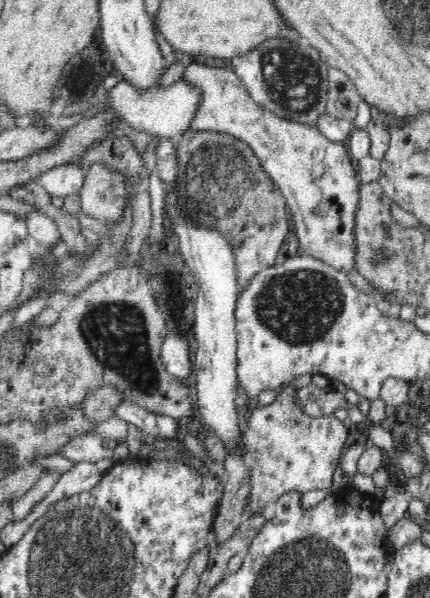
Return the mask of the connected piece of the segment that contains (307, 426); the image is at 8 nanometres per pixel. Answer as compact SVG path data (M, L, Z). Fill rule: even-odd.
M288 386L268 405L253 404L242 438L249 457L251 491L245 516L262 514L270 502L286 492L326 490L332 486L338 458L348 438L348 428L335 415L310 416L296 403L297 388Z

